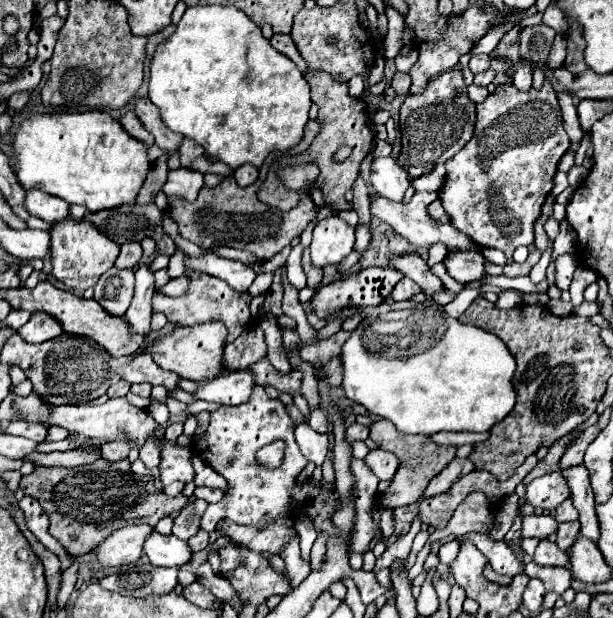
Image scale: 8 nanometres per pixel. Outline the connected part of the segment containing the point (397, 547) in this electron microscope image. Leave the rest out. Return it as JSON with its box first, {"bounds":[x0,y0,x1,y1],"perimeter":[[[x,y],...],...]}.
{"bounds":[373,516,421,574],"perimeter":[[[416,516],[409,532],[407,532],[405,536],[397,538],[393,544],[389,544],[387,550],[383,552],[383,556],[377,558],[377,564],[375,564],[375,568],[373,568],[373,574],[377,574],[377,572],[383,570],[383,568],[389,568],[391,562],[393,562],[395,558],[407,558],[407,556],[409,556],[409,550],[412,548],[413,538],[415,538],[421,530],[421,525],[421,520]]]}

